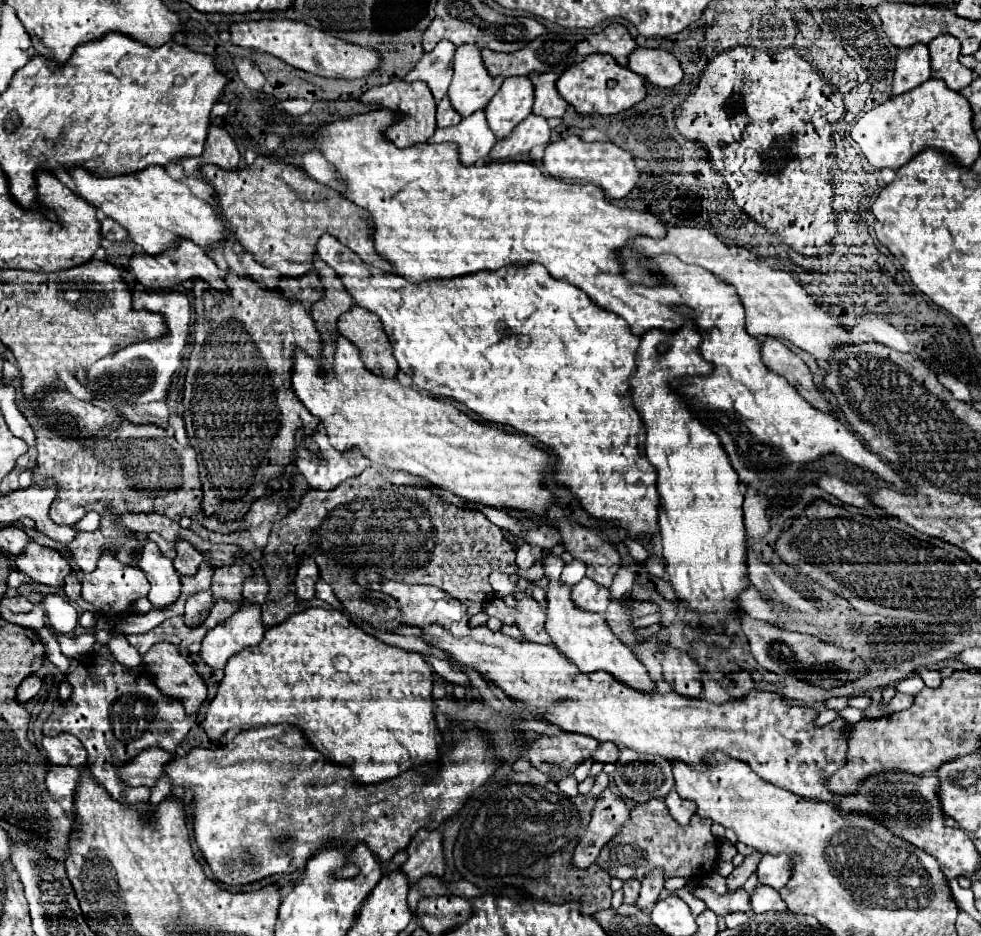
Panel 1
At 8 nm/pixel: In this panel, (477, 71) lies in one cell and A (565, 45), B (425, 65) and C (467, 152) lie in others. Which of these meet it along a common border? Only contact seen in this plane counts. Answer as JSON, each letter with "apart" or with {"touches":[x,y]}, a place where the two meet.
{"A":{"touches":[487,69]},"B":{"touches":[452,71]},"C":{"touches":[473,113]}}

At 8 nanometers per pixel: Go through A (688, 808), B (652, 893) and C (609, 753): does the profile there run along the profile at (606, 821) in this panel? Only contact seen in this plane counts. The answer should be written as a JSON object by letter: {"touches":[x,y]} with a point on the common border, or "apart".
{"A":"apart","B":"apart","C":"apart"}

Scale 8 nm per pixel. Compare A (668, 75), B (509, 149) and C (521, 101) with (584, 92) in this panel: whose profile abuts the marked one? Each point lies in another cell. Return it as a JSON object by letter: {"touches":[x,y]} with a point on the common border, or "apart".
{"A":{"touches":[637,74]},"B":"apart","C":"apart"}

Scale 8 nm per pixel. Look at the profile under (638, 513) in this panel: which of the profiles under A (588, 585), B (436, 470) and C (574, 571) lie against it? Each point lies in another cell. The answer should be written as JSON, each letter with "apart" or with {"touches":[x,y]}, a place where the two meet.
{"A":"apart","B":{"touches":[552,457]},"C":"apart"}

